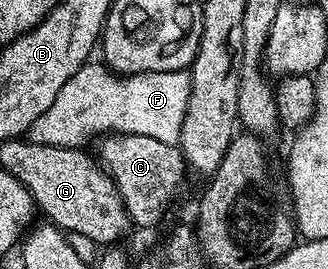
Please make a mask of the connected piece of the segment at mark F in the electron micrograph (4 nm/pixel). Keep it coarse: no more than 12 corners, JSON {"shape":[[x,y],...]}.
{"shape":[[91,59],[32,123],[28,140],[89,137],[178,145],[185,69],[119,75]]}

